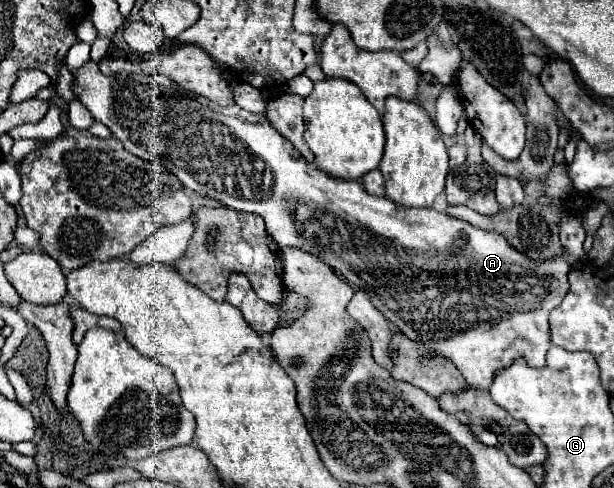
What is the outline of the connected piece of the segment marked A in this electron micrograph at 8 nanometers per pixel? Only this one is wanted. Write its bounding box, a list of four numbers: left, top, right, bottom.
[74,60,586,390]

